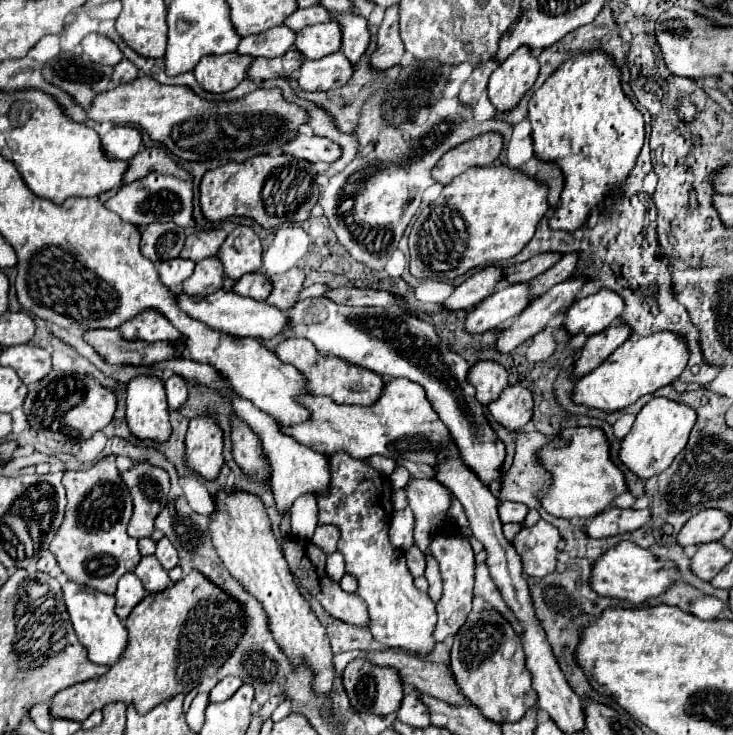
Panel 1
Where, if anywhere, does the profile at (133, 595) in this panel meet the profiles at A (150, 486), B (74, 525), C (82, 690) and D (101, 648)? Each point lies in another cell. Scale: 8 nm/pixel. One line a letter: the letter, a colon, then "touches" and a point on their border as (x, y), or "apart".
A: apart
B: touches (119, 579)
C: touches (134, 607)
D: touches (114, 609)

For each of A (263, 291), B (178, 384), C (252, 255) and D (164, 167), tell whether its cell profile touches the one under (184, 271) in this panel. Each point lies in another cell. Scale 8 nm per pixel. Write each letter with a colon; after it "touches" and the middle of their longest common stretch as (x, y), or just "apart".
A: apart
B: apart
C: apart
D: apart

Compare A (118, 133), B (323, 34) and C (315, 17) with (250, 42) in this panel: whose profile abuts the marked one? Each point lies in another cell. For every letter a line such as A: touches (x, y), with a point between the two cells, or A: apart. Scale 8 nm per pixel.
A: apart
B: touches (294, 40)
C: touches (289, 28)

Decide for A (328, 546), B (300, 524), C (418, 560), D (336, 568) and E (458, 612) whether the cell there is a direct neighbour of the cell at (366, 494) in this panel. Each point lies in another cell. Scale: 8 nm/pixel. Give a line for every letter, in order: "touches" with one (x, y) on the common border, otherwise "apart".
A: touches (338, 531)
B: touches (317, 508)
C: touches (407, 565)
D: touches (343, 560)
E: touches (436, 624)

